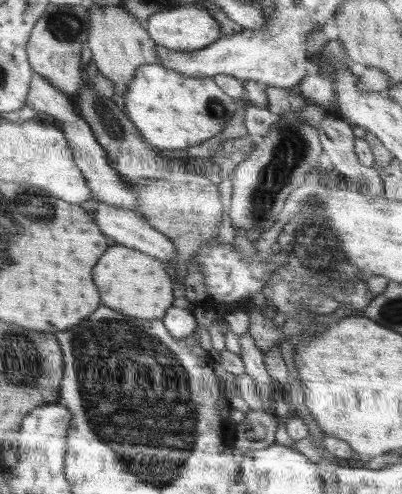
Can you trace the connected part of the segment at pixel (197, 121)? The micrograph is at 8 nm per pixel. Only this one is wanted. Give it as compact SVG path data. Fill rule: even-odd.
M151 63L141 65L125 91L125 114L144 141L161 149L182 150L219 134L237 114L237 100L227 95L213 78L185 77Z

